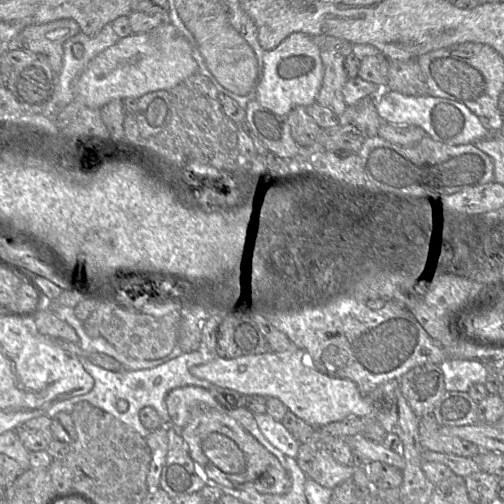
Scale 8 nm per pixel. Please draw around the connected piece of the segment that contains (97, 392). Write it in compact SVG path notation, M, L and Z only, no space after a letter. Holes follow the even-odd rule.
M197 350L189 353L182 353L178 357L154 368L133 371L109 371L91 363L88 359L81 359L84 369L94 379L92 390L87 394L58 402L51 409L48 416L53 417L59 412L71 413L78 402L87 401L93 406L112 414L116 419L146 438L150 431L143 426L139 419L139 412L143 407L154 408L162 419L162 425L170 425L170 416L165 403L165 397L170 390L182 386L196 386L204 389L213 388L213 385L210 382L199 379L190 373L191 367L203 364L206 361L207 354L202 350ZM120 399L125 399L129 404L126 412L122 413L117 410L117 402Z

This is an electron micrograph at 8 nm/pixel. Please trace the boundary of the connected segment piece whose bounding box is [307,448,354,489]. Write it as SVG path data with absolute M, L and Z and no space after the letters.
M318 449L307 478L321 486L334 489L344 481L351 480L354 466L338 463L325 449Z

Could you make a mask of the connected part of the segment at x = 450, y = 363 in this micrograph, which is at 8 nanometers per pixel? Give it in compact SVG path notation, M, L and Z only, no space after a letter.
M446 359L439 364L443 372L446 391L468 392L475 383L486 384L487 367L480 361Z

